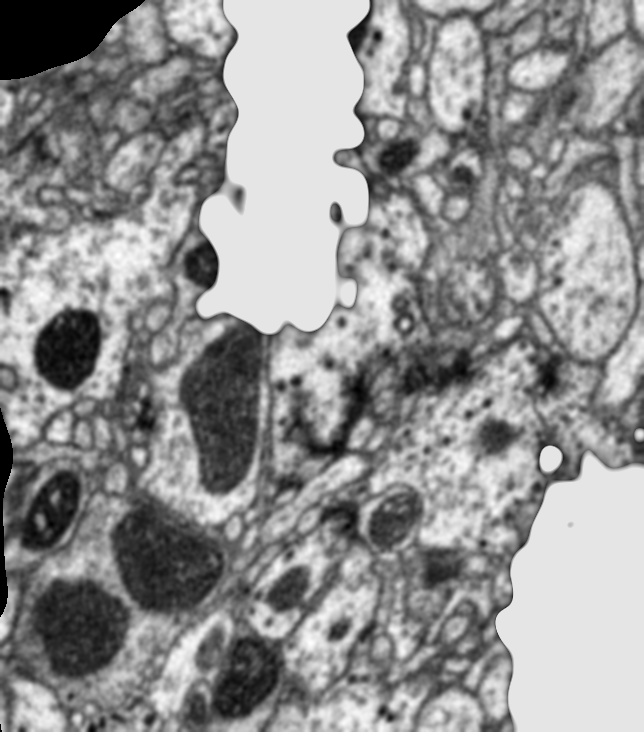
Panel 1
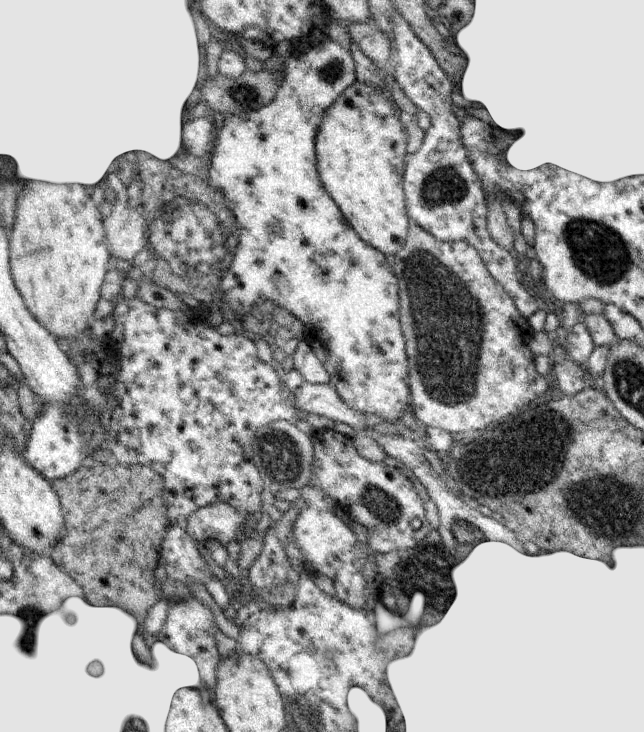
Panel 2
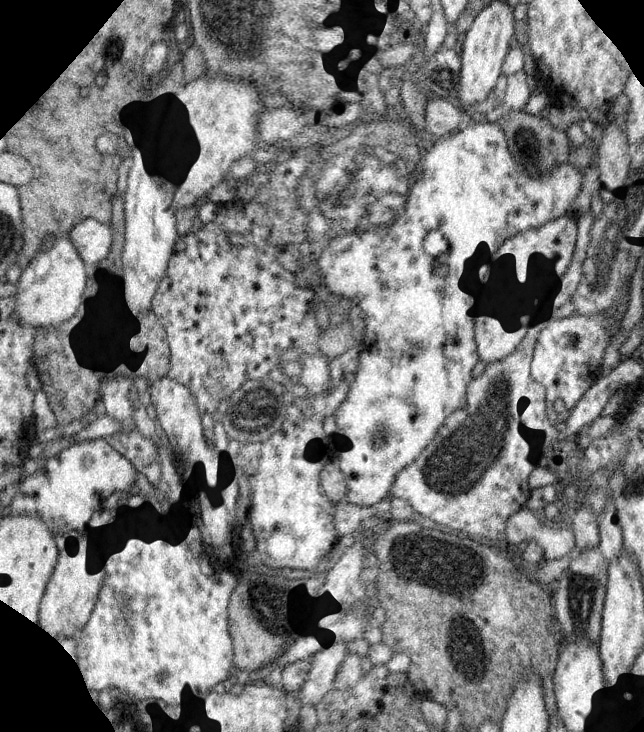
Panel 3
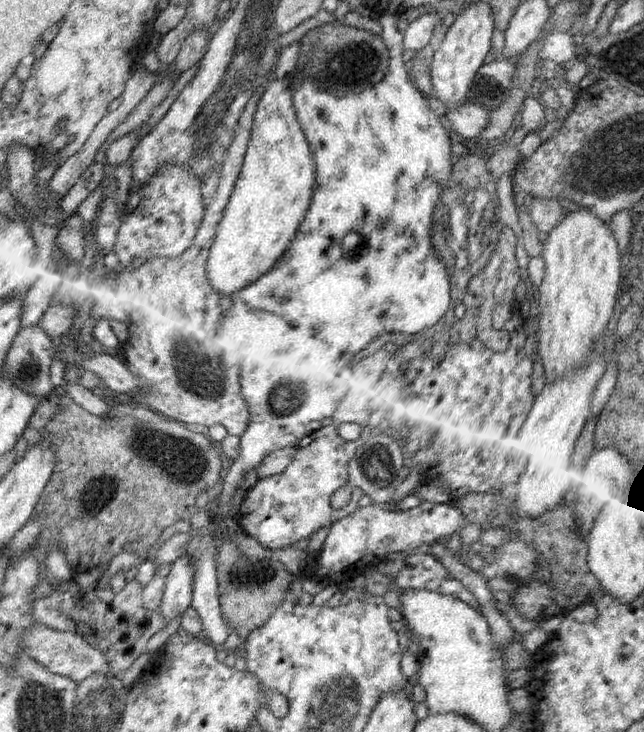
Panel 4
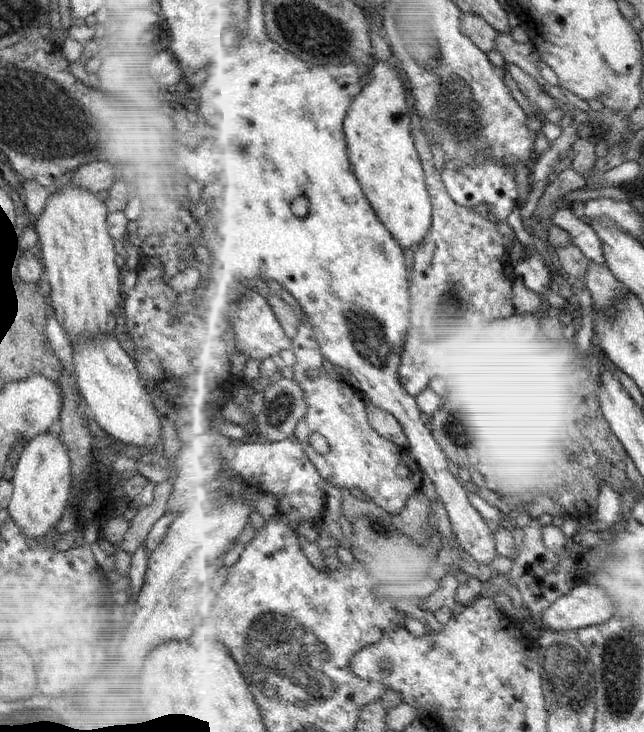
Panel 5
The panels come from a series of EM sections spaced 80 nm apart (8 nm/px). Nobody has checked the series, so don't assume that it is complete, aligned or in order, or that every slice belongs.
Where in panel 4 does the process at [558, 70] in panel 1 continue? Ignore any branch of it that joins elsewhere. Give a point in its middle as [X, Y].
[532, 15]

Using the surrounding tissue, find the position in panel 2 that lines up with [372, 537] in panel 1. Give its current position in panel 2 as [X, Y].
[305, 472]

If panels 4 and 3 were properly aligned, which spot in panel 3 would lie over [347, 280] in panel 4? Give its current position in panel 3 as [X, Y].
[421, 292]

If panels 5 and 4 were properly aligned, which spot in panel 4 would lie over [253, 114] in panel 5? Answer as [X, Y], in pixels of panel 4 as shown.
[403, 161]

